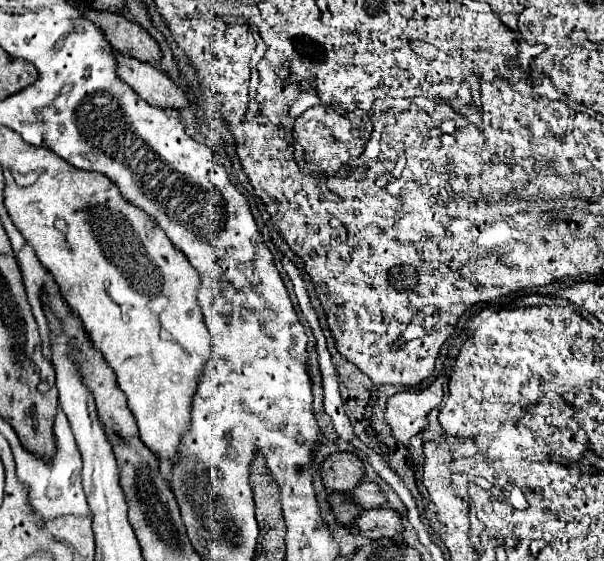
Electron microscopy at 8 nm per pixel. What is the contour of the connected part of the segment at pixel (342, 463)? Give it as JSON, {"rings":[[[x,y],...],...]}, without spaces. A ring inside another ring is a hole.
{"rings":[[[336,452],[322,464],[322,480],[330,490],[350,492],[364,476],[364,462],[352,452]]]}

